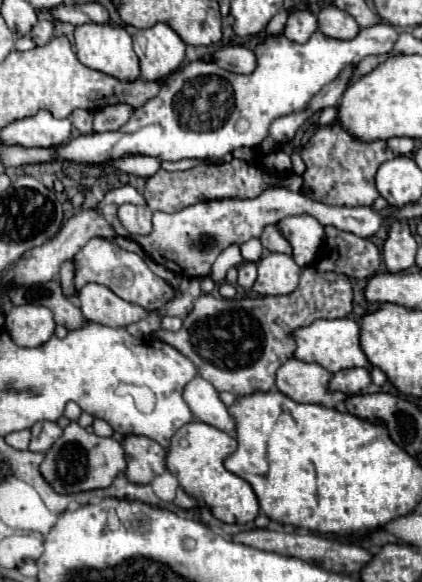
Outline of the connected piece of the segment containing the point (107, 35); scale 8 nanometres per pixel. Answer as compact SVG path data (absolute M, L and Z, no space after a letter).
M84 23L84 25L76 27L74 39L76 39L76 55L86 67L102 71L112 77L118 77L122 81L130 81L140 75L138 57L132 49L132 39L124 27L114 25L114 23L102 23L102 25Z

